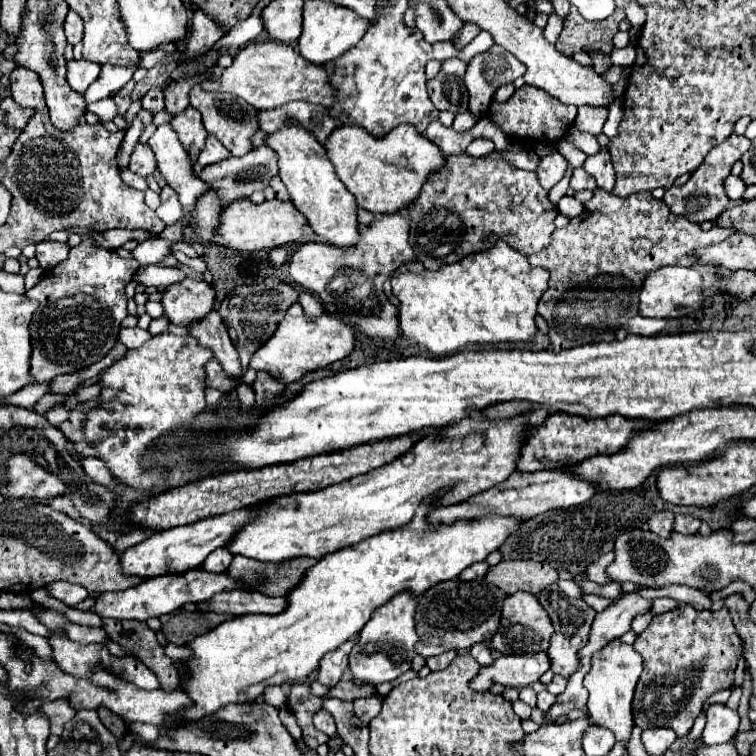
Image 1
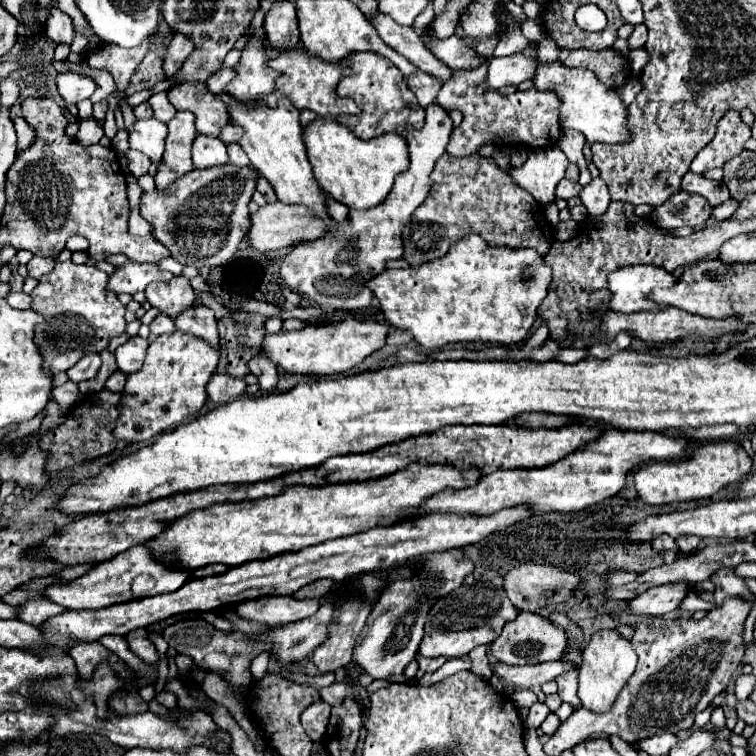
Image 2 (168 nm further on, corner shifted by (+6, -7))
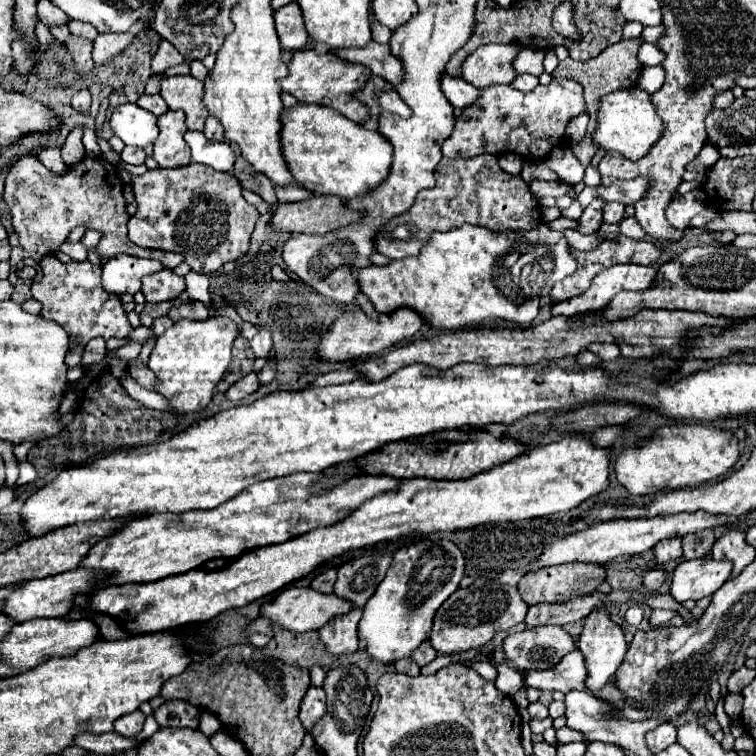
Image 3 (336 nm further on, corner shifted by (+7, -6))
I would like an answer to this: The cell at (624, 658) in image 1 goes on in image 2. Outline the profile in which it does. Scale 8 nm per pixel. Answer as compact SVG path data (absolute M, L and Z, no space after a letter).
M602 629L586 643L582 651L582 663L578 673L578 697L582 705L590 711L604 713L612 707L616 695L622 691L636 667L636 653L628 639L624 639L616 629Z

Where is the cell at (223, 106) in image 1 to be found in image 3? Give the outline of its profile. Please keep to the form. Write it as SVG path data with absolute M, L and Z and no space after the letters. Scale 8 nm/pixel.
M193 76L161 80L161 96L171 110L183 110L189 130L203 130L209 112L203 106L203 82Z

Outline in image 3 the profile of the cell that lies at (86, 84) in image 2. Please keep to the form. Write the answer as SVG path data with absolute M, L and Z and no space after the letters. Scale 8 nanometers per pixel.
M79 90L79 92L75 92L73 98L71 98L71 104L73 104L75 110L81 110L81 112L87 110L89 104L91 104L91 92L89 92L89 90Z

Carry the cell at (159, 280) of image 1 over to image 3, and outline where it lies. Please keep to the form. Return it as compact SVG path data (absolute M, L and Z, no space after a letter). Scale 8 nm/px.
M119 254L103 264L103 288L113 294L135 294L141 290L141 278L159 272L163 266L157 260Z

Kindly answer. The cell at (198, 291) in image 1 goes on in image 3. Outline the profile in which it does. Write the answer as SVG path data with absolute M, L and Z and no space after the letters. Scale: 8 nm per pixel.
M167 268L143 278L143 288L141 288L147 302L175 300L181 296L183 290L185 290L185 278L173 274L173 270Z

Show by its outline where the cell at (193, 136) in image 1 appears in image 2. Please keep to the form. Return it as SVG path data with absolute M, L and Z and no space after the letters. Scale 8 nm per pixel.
M178 111L174 119L168 123L168 137L166 137L166 151L158 165L158 173L154 177L156 187L164 189L184 173L192 171L192 143L196 139L194 129L194 115L188 111Z

